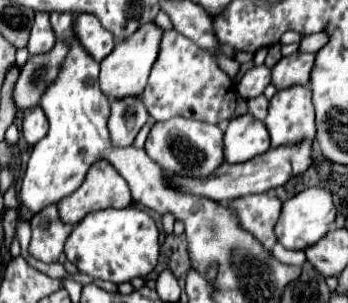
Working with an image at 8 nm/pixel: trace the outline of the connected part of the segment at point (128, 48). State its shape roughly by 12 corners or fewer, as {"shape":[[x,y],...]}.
{"shape":[[155,21],[121,39],[101,61],[109,97],[141,93],[163,29]]}

